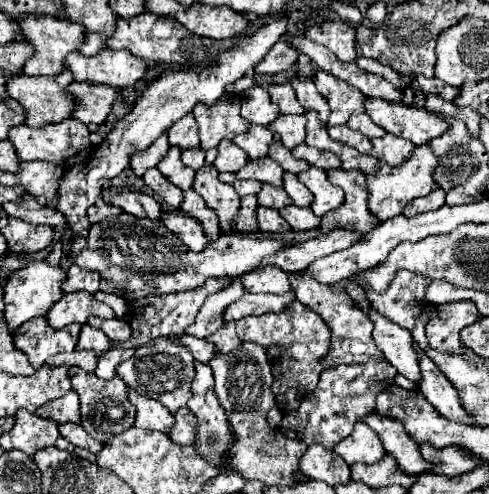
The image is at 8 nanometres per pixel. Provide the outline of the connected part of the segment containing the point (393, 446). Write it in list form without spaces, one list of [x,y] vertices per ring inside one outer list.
[[[371,412],[371,416],[365,416],[363,422],[379,434],[385,452],[395,458],[401,472],[407,472],[409,476],[419,476],[429,472],[429,464],[421,460],[417,444],[409,438],[409,434],[403,430],[403,426],[397,420],[375,416]]]

